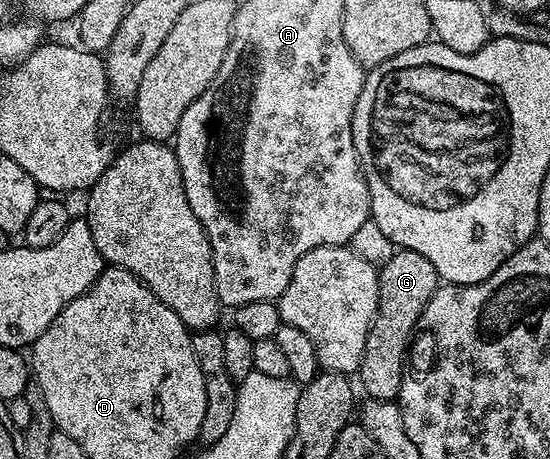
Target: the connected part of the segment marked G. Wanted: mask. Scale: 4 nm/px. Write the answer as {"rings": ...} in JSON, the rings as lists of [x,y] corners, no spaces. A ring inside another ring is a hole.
{"rings":[[[401,249],[395,250],[394,256],[388,260],[387,263],[381,267],[378,273],[378,311],[374,315],[374,321],[370,324],[370,332],[366,338],[366,344],[364,345],[364,357],[360,361],[356,372],[357,382],[360,384],[362,382],[362,387],[367,392],[365,393],[371,399],[389,399],[391,401],[397,400],[398,390],[400,389],[400,381],[402,380],[402,372],[406,370],[408,366],[408,348],[412,342],[412,336],[415,334],[416,328],[418,326],[418,318],[424,313],[424,309],[428,305],[428,301],[432,297],[432,293],[440,286],[440,280],[436,269],[432,265],[432,261],[428,261],[428,257],[420,257],[420,253],[412,253],[411,251],[404,251]]]}

